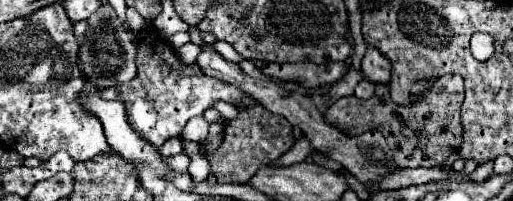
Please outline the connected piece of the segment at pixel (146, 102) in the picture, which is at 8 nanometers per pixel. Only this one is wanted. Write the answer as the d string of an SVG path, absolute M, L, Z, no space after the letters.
M151 28L145 38L141 38L141 48L137 50L137 75L130 82L120 84L101 91L101 97L106 100L125 100L125 108L129 122L137 132L149 140L153 146L165 144L169 138L179 138L183 142L185 154L191 158L189 174L195 182L207 180L209 176L209 160L203 158L201 146L197 142L189 142L183 138L183 128L189 118L203 116L207 108L213 108L215 102L229 102L229 104L257 104L257 100L251 100L249 94L243 94L239 88L233 88L233 84L225 84L219 80L213 80L201 72L197 64L185 64L175 54L175 50L157 36L157 32Z

